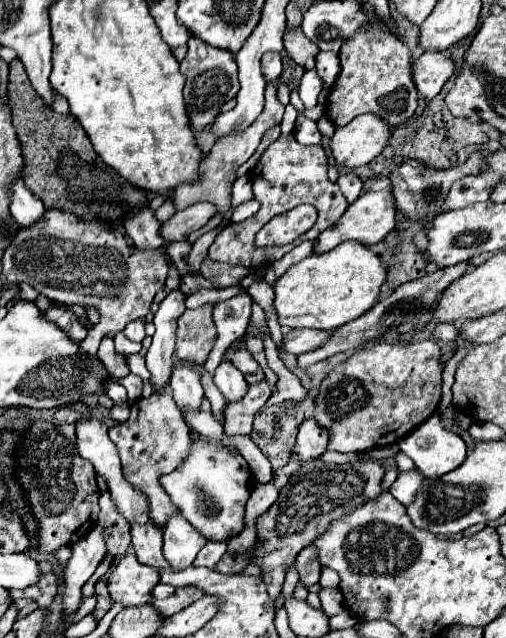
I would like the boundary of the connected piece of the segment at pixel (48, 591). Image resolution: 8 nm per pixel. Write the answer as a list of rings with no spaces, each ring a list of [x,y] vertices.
[[[47,572],[47,574],[43,576],[43,580],[39,580],[39,584],[29,586],[29,588],[21,590],[21,592],[19,592],[19,596],[33,598],[33,600],[37,600],[37,604],[39,604],[39,606],[49,606],[49,604],[55,600],[57,590],[59,590],[57,574],[55,574],[55,572]]]

